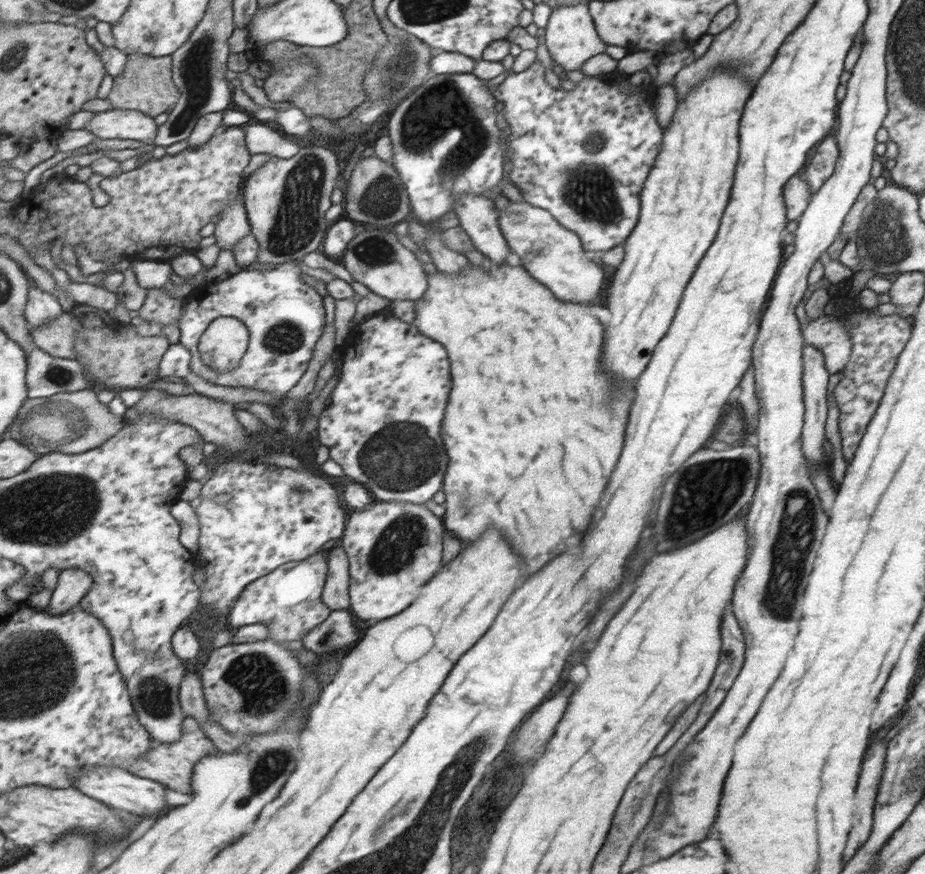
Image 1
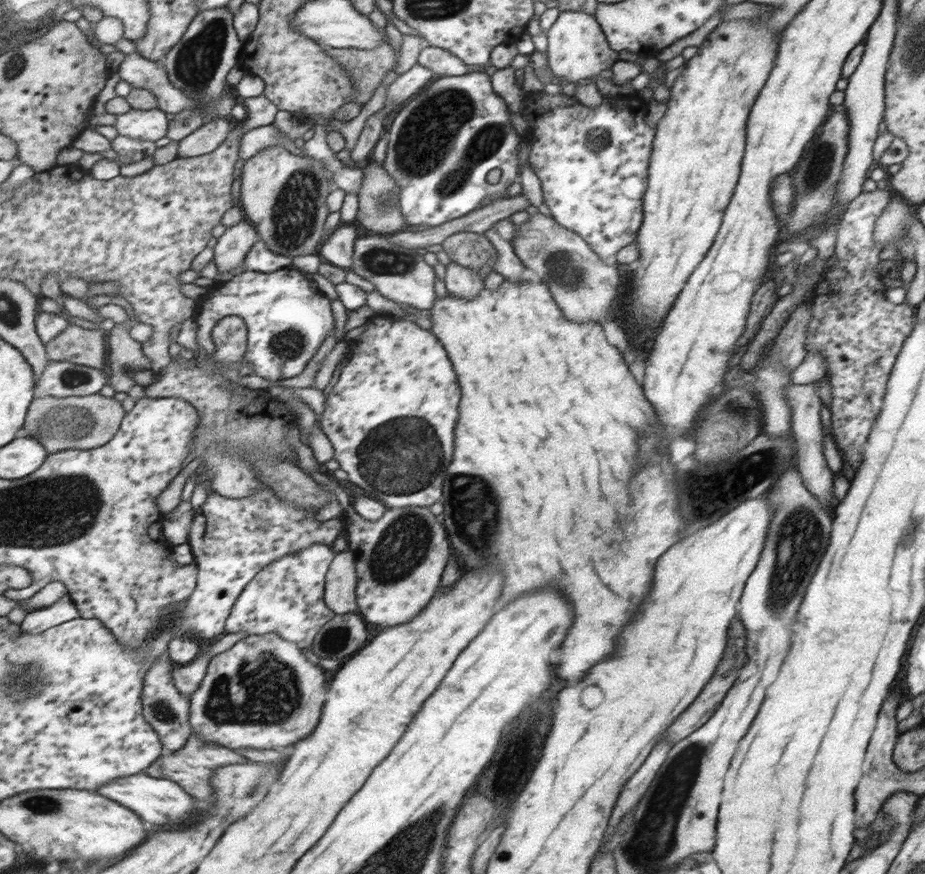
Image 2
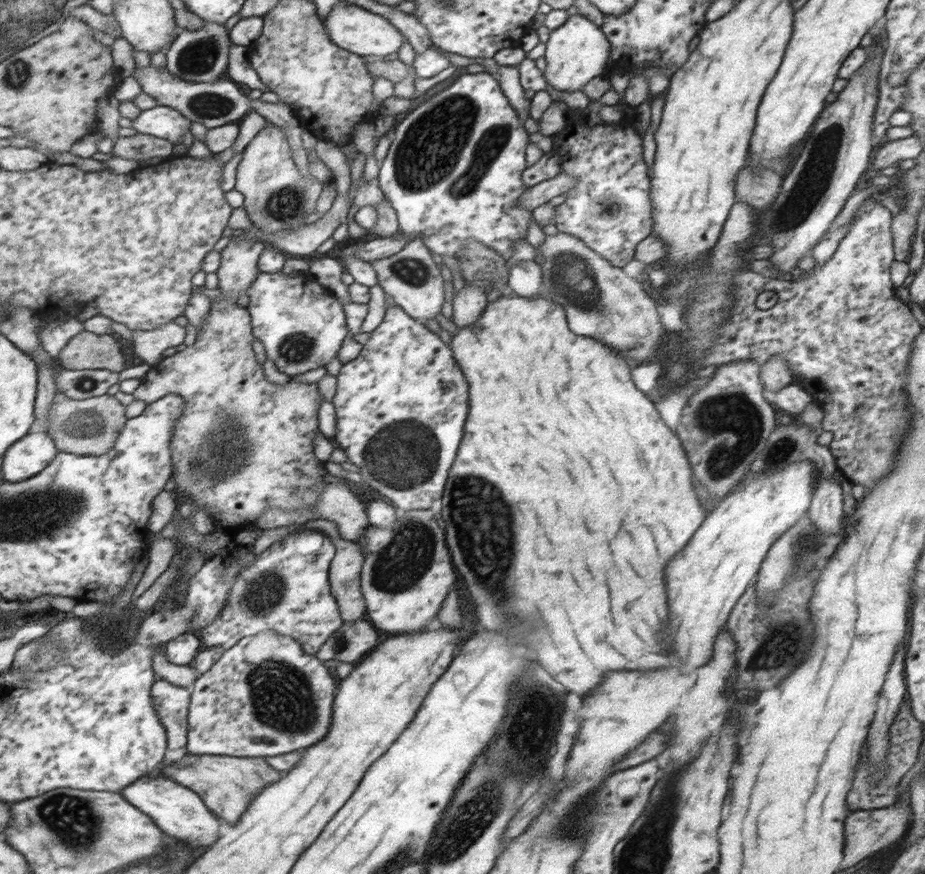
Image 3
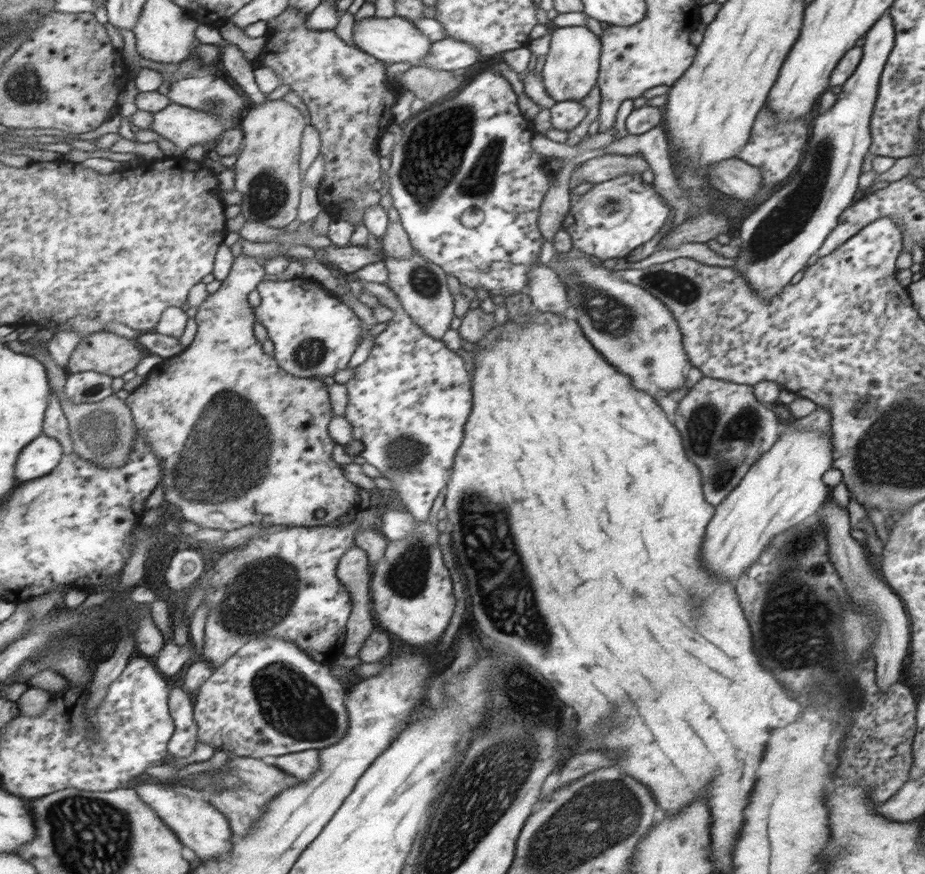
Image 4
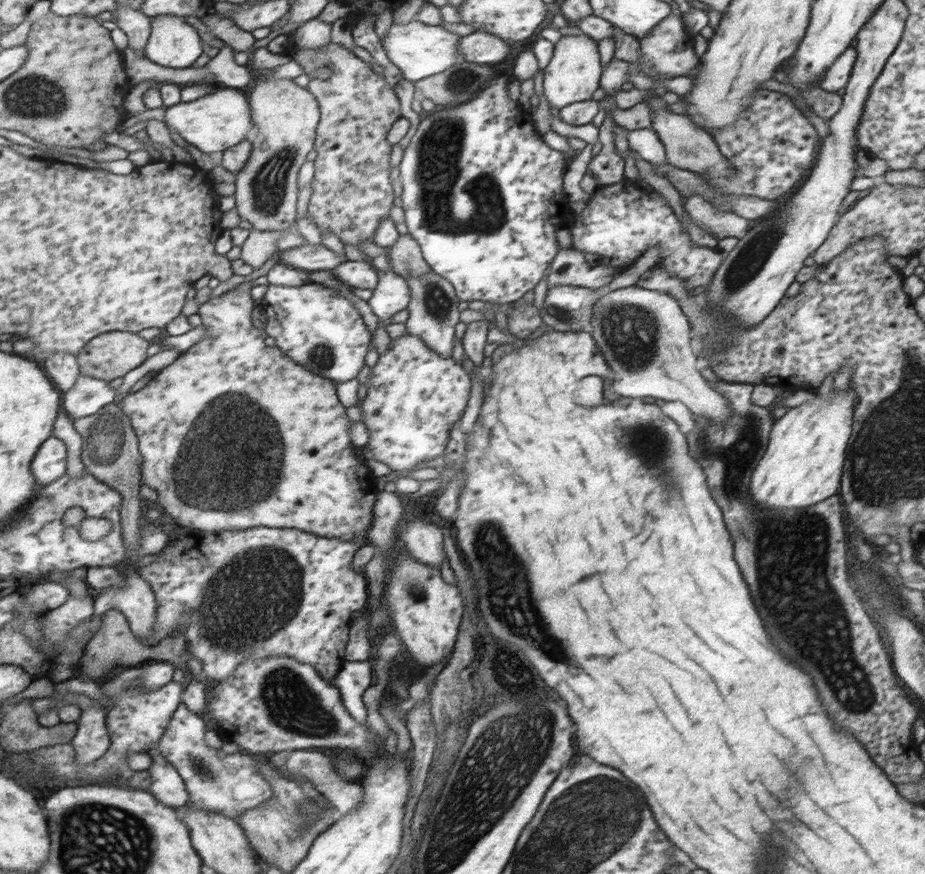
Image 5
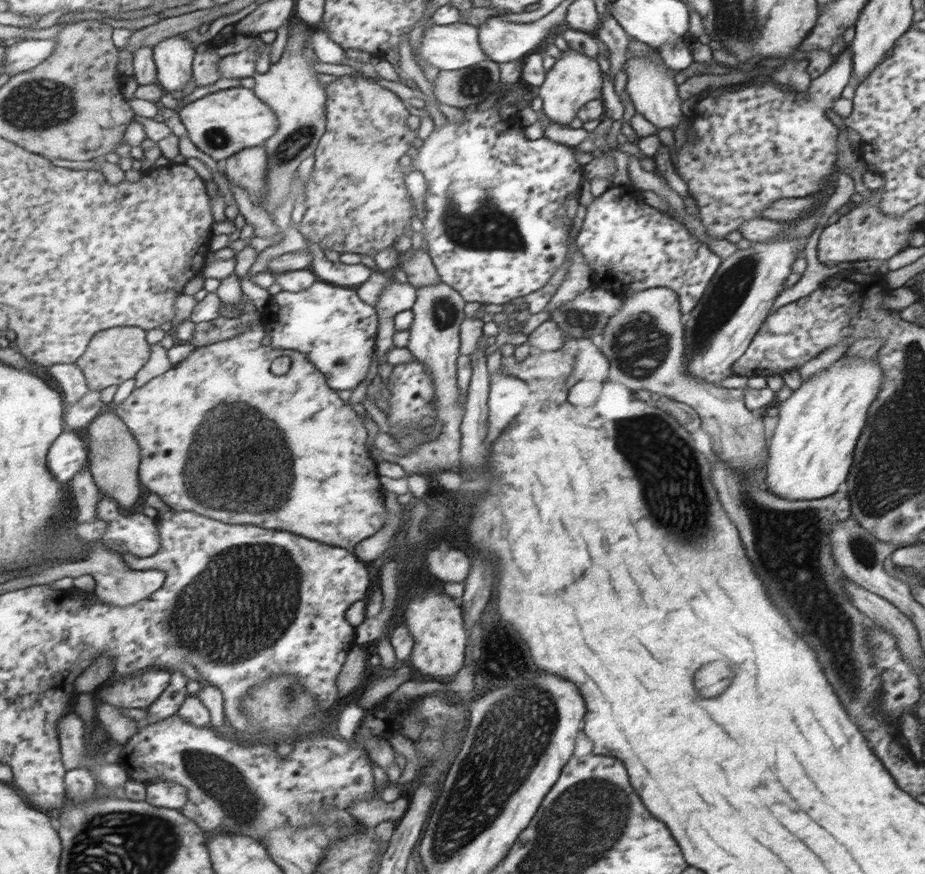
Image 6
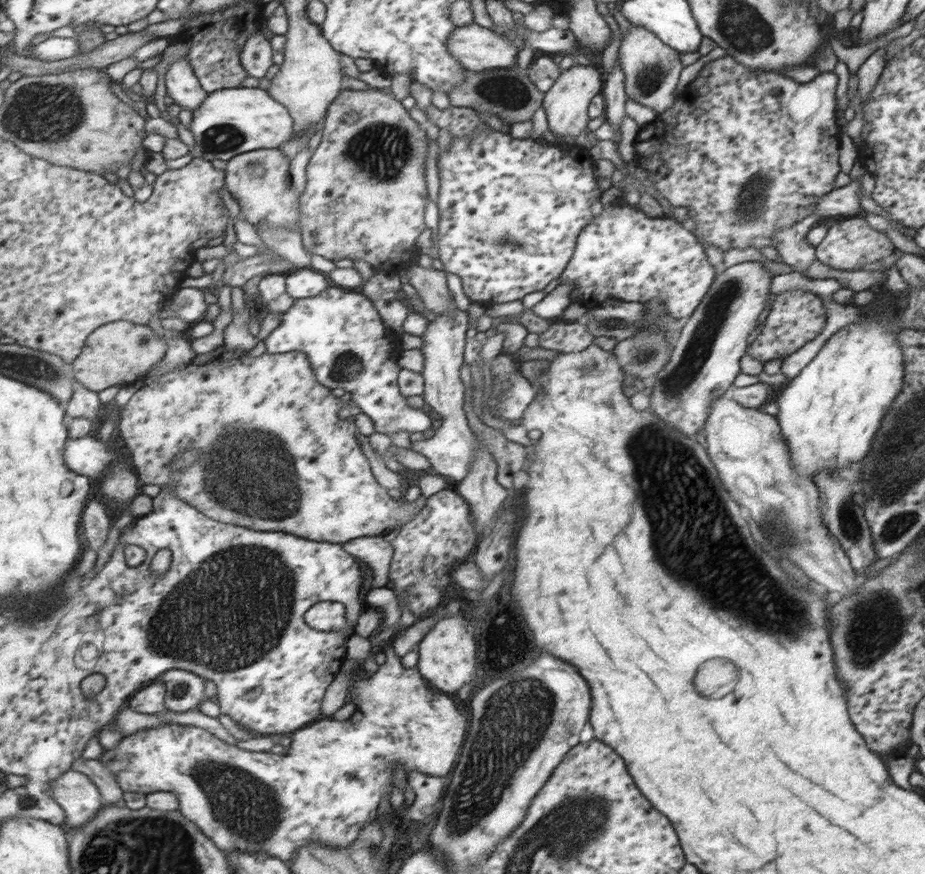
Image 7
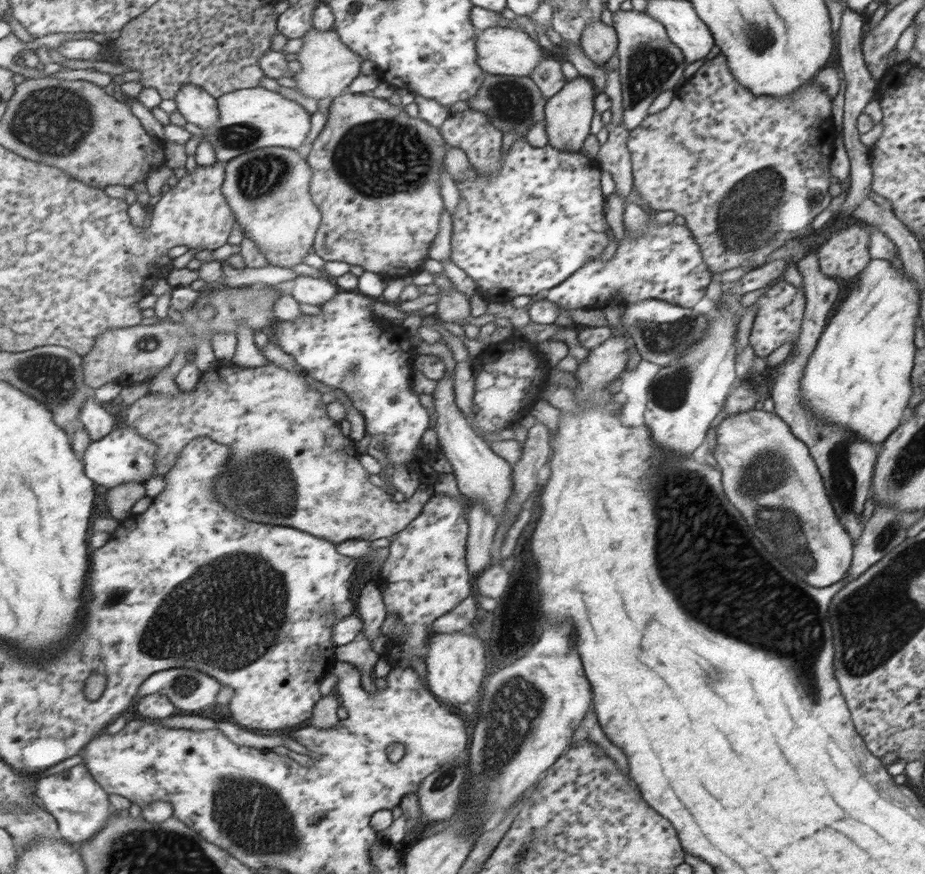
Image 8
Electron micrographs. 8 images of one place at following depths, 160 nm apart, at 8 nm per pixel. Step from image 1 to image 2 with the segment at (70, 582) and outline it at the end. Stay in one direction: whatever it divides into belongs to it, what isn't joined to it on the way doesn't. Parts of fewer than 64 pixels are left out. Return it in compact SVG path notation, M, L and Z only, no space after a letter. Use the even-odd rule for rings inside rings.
M67 593L51 606L29 611L19 629L23 634L41 634L41 632L45 632L49 628L79 617L80 612L77 605L70 593Z

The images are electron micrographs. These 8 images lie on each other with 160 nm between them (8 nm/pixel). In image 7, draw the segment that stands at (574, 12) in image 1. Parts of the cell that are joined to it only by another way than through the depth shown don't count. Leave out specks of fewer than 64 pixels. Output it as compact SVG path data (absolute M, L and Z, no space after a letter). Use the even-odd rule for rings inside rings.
M576 63L563 69L553 84L543 93L542 104L549 130L559 138L575 138L586 127L589 117L587 109L590 100L601 90L601 76L595 66Z

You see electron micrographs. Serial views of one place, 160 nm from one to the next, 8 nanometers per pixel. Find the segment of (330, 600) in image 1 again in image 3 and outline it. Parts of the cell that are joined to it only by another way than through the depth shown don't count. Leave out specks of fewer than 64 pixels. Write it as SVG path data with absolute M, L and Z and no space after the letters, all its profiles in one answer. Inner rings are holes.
M310 518L305 523L310 529L317 529L328 535L335 544L335 556L331 560L329 568L329 584L331 584L331 594L340 605L340 611L345 621L355 624L359 619L367 619L368 605L364 597L362 588L361 573L364 570L365 555L363 546L353 541L345 540L339 533L339 528L332 520Z

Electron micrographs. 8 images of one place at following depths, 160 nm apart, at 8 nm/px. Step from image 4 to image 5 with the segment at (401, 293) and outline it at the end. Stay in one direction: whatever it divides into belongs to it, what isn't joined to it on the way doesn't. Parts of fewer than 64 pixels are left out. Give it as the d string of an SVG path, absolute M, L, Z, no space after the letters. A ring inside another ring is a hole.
M435 271L421 276L409 278L411 287L411 300L408 306L409 320L406 322L407 330L415 336L420 336L435 352L449 358L455 348L455 326L457 326L457 292L449 280Z

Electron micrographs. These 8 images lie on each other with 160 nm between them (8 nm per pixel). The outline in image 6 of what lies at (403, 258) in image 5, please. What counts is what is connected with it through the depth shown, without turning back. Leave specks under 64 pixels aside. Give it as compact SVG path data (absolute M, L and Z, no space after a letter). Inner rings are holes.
M420 249L415 251L408 261L400 262L398 268L407 274L408 283L417 290L442 283L441 275L429 252Z

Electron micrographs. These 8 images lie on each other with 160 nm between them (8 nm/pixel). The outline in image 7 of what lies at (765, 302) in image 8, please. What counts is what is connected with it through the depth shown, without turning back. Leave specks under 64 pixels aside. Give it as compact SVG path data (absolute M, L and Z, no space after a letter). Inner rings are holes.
M789 290L773 296L770 303L770 309L762 322L757 335L753 337L753 342L749 344L749 356L765 363L775 358L785 359L789 354L813 340L827 322L827 310L817 302L817 295L803 290Z

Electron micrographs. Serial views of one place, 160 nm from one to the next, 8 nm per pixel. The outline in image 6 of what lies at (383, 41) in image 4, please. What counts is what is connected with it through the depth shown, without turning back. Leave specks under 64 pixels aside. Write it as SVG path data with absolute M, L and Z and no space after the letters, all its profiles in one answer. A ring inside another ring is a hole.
M453 23L449 25L433 25L423 32L420 43L414 48L413 58L424 60L427 64L437 67L440 71L459 70L471 67L472 64L483 62L487 59L479 44L479 28L467 23Z

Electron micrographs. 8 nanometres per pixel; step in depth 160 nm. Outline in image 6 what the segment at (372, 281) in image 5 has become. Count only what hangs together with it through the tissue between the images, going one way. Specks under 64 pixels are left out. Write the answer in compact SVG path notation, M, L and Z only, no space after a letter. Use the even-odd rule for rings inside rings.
M307 238L304 240L306 241L306 249L313 254L313 264L310 269L320 281L341 287L361 287L373 276L374 271L365 264L345 264L340 260L335 262L327 260L317 243L310 242Z

